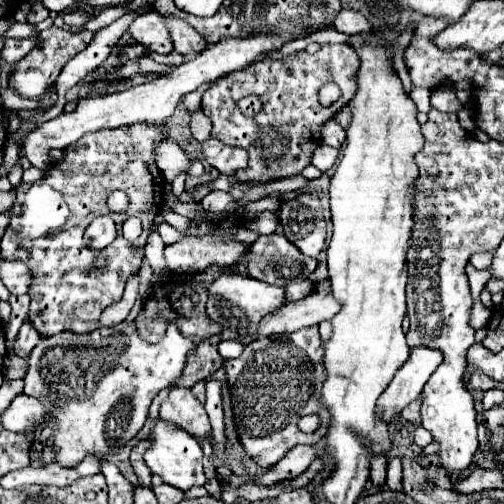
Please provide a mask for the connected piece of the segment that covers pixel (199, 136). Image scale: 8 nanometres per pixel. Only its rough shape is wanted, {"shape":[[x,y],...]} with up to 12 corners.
{"shape":[[201,110],[191,114],[191,132],[199,142],[211,136],[211,120]]}

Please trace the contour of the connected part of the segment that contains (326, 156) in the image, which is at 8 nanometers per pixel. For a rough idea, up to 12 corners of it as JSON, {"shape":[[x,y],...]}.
{"shape":[[327,144],[315,150],[311,156],[321,172],[333,168],[339,150]]}

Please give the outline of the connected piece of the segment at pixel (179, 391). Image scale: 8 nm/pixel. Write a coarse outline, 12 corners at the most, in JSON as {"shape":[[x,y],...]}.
{"shape":[[173,386],[159,416],[195,438],[211,420],[189,388]]}

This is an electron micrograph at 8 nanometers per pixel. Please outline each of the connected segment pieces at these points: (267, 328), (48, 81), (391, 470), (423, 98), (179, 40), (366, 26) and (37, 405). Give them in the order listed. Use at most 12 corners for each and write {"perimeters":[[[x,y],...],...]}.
{"perimeters":[[[329,282],[263,316],[255,334],[223,328],[221,340],[261,338],[317,326],[341,308]],[[51,26],[13,66],[9,86],[39,98],[93,32]],[[388,461],[386,485],[393,491],[404,492],[402,462]],[[413,88],[411,100],[419,112],[429,112],[433,90]],[[161,14],[171,30],[173,48],[187,58],[207,42],[181,18]],[[343,10],[335,30],[345,34],[373,32],[375,26],[357,10]],[[19,394],[1,414],[5,430],[45,424],[45,406]]]}

